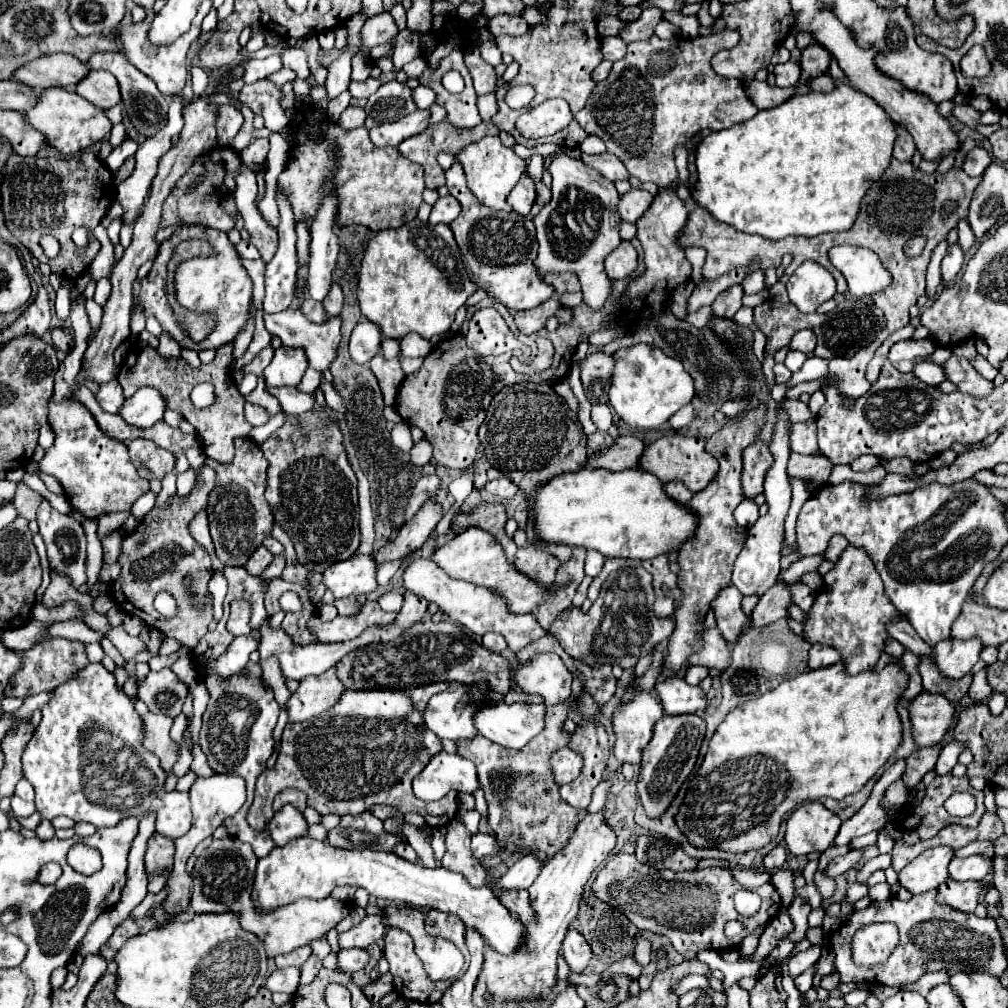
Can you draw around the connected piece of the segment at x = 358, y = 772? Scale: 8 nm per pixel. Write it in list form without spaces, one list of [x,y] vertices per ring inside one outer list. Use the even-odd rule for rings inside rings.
[[[344,689],[338,703],[324,711],[322,715],[308,719],[304,723],[288,723],[282,733],[282,747],[276,765],[266,769],[256,783],[256,797],[252,807],[248,809],[248,823],[254,831],[264,831],[266,823],[270,821],[272,801],[274,795],[286,787],[300,789],[308,795],[308,805],[314,807],[320,815],[330,813],[356,813],[366,811],[376,803],[390,803],[400,807],[400,817],[406,811],[414,811],[426,819],[430,827],[450,823],[458,813],[458,793],[448,793],[436,803],[424,803],[414,797],[412,793],[412,779],[426,767],[426,763],[442,751],[442,741],[432,733],[426,731],[422,713],[410,703],[406,691],[354,691]]]

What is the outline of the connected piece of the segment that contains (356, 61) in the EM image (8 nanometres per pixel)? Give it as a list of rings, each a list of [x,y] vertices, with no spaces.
[[[354,57],[352,59],[352,75],[350,81],[366,81],[370,77],[372,65],[366,57]]]

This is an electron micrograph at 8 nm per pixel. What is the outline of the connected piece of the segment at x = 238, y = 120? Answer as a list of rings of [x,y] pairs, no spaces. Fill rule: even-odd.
[[[232,105],[218,107],[216,133],[218,133],[218,143],[220,145],[230,145],[234,135],[240,131],[242,125],[244,125],[244,117],[236,107],[232,107]]]

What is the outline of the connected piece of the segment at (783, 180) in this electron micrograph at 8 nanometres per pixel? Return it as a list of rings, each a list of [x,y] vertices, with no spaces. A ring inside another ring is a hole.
[[[840,83],[834,87],[834,91],[830,93],[804,93],[804,95],[794,95],[790,97],[786,103],[772,107],[772,109],[764,109],[758,111],[750,121],[744,121],[740,125],[734,125],[730,129],[724,131],[716,131],[710,133],[696,149],[696,169],[698,169],[698,185],[696,185],[696,201],[700,207],[706,207],[718,221],[722,223],[730,223],[734,225],[738,231],[744,233],[754,233],[754,235],[762,235],[766,239],[784,239],[788,235],[802,235],[802,237],[816,237],[820,233],[830,233],[830,231],[848,231],[852,227],[852,223],[858,219],[858,211],[860,211],[860,203],[866,194],[870,185],[874,181],[878,181],[886,167],[890,165],[892,159],[892,149],[894,143],[898,139],[896,133],[896,125],[894,121],[886,115],[886,111],[882,111],[882,107],[878,107],[878,103],[874,103],[874,99],[870,99],[868,95],[862,95],[858,89],[854,89],[852,85]]]

